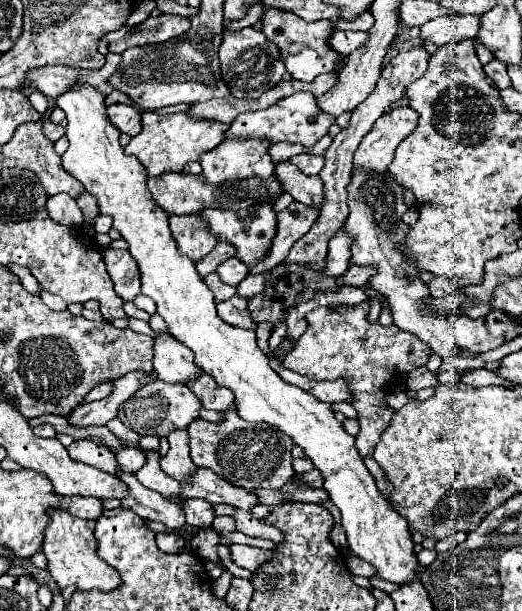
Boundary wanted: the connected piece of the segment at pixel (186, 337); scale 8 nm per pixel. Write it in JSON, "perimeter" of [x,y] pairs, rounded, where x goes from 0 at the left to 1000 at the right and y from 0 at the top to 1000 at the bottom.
{"perimeter":[[[149,141],[111,157],[107,173],[115,173],[130,193],[126,223],[134,239],[119,255],[119,272],[184,321],[192,347],[218,360],[218,373],[245,396],[245,409],[268,439],[272,481],[299,494],[322,543],[372,576],[387,606],[410,615],[421,632],[448,642],[460,684],[475,691],[513,691],[582,733],[586,746],[621,779],[621,802],[655,838],[655,864],[663,867],[670,900],[709,920],[720,930],[720,943],[762,959],[793,953],[805,920],[793,903],[782,854],[755,838],[743,818],[724,805],[713,776],[678,730],[678,714],[659,707],[632,661],[613,658],[571,632],[548,628],[513,599],[513,586],[490,563],[487,540],[452,537],[418,520],[402,471],[379,452],[372,429],[341,416],[322,373],[322,350],[295,334],[280,308],[280,275],[257,255],[238,252],[226,232],[230,216],[211,203],[199,183],[199,154],[172,141]]]}

